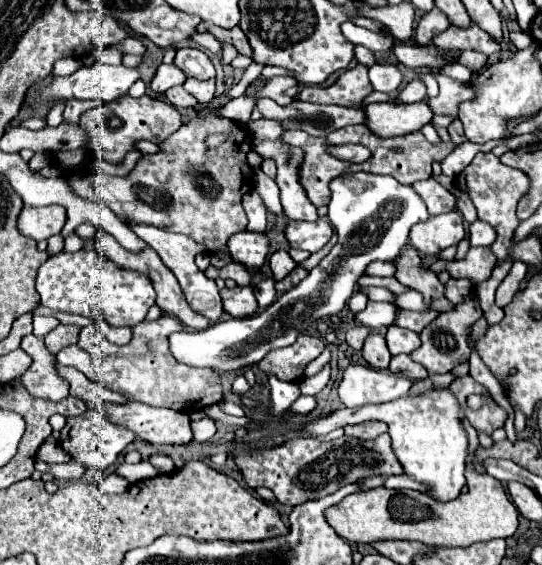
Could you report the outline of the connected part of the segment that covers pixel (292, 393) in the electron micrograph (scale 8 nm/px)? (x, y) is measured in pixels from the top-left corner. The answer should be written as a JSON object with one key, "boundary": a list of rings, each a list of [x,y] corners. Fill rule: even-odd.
{"boundary":[[[269,376],[271,384],[271,410],[269,414],[283,414],[297,398],[299,398],[299,386],[295,382],[283,382],[275,376]]]}

